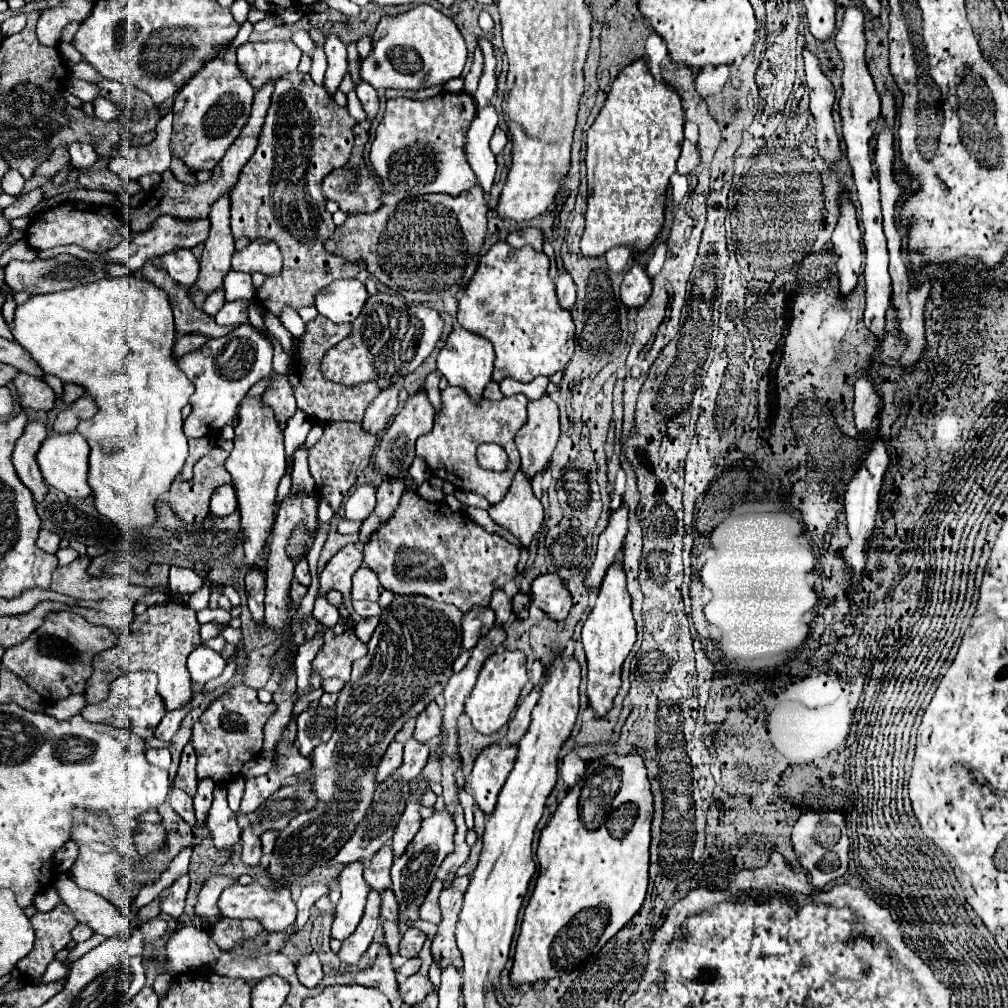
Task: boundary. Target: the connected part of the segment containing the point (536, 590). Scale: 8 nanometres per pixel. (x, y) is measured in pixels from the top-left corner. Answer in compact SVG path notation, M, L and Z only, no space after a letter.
M541 574L531 582L531 600L549 618L563 620L571 610L571 594L557 574Z

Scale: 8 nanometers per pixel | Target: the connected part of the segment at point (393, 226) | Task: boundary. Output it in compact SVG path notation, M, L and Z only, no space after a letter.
M473 186L469 192L459 194L457 198L447 194L429 194L401 200L395 208L381 206L371 214L349 216L341 226L337 226L335 234L325 242L327 252L341 256L353 262L365 262L371 276L375 276L381 284L401 294L407 302L425 304L431 300L443 300L445 296L457 296L477 270L477 254L485 240L487 226L487 204L483 198L481 186Z

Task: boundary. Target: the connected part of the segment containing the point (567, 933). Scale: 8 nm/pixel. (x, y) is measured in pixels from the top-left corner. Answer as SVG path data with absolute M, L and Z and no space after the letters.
M609 754L599 762L599 766L615 768L621 774L621 788L613 798L609 808L607 822L601 824L599 830L587 830L579 818L581 802L581 786L575 786L567 792L563 802L557 806L549 824L543 828L537 860L541 864L535 890L529 898L529 904L523 914L521 934L515 946L513 968L509 972L509 980L513 986L535 984L539 980L559 978L577 966L581 966L589 956L597 954L641 908L647 892L647 870L649 870L649 842L651 842L651 818L653 818L653 796L649 790L647 770L643 766L641 756L617 756Z

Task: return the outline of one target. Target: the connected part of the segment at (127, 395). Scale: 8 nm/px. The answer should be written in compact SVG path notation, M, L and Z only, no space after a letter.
M135 274L131 278L105 278L55 294L35 294L25 304L17 306L11 334L45 374L53 374L61 382L83 386L99 406L99 412L91 420L77 426L77 432L91 446L87 484L93 490L97 512L125 534L153 526L157 522L159 498L169 492L171 482L181 474L187 458L181 410L193 394L193 384L177 368L177 360L171 354L175 332L165 292Z

